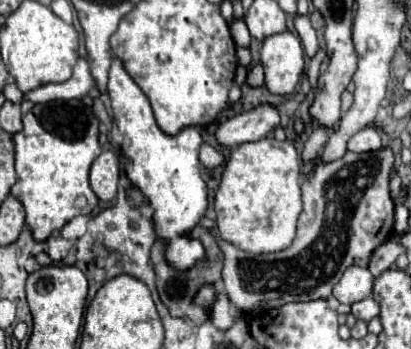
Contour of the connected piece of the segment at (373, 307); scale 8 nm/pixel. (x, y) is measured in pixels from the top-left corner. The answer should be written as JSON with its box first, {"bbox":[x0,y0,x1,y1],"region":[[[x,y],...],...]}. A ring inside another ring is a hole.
{"bbox":[351,297,379,321],"region":[[[367,297],[363,301],[357,301],[351,305],[351,313],[357,317],[357,319],[363,319],[363,321],[371,321],[373,317],[379,315],[379,303],[373,299],[373,297]]]}

